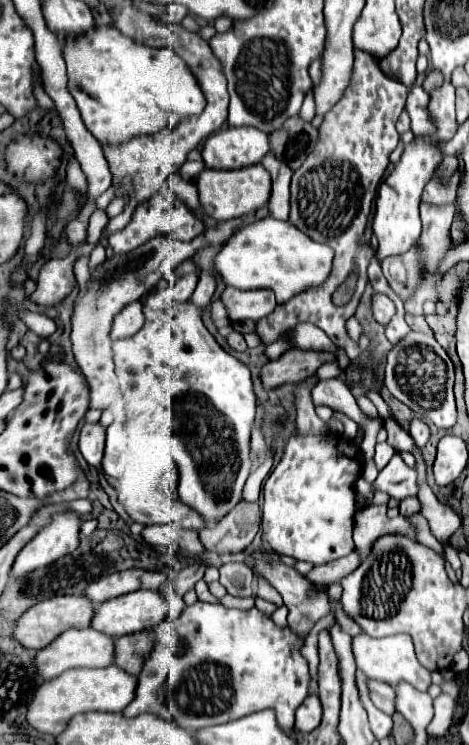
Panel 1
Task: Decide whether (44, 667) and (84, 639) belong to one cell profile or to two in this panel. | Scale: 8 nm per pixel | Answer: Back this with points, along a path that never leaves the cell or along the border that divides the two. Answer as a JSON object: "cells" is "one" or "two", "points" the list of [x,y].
{"cells":"one","points":[[54,663]]}

